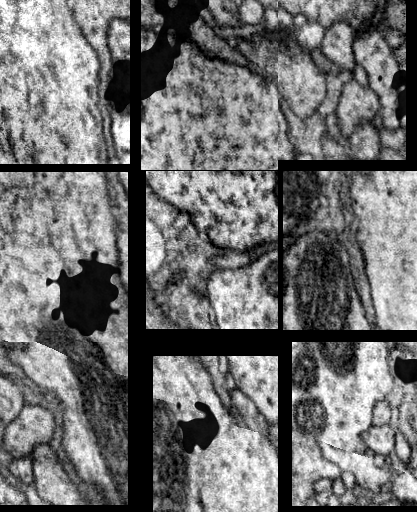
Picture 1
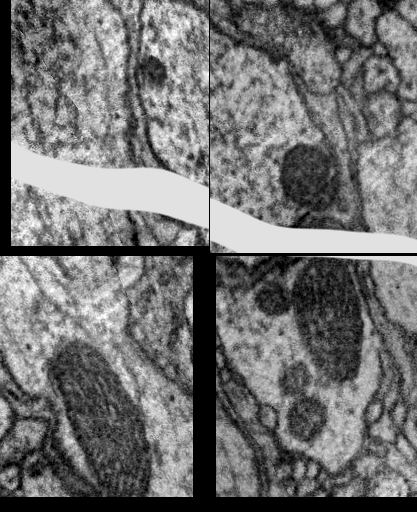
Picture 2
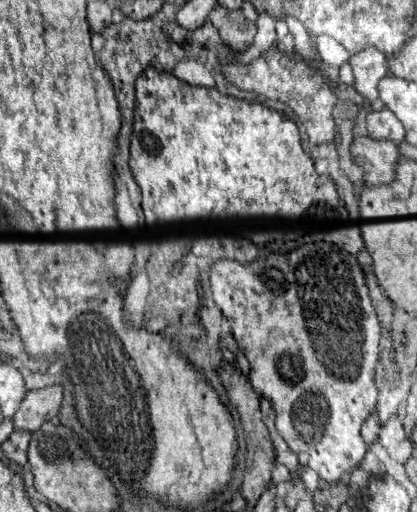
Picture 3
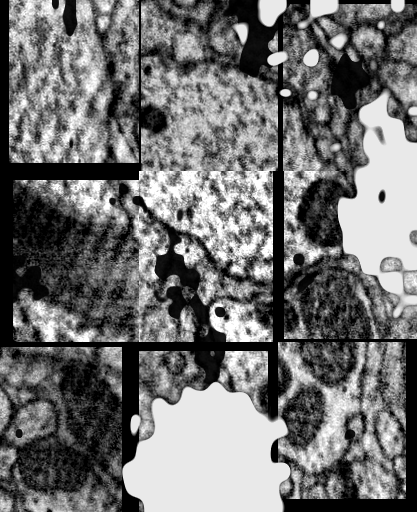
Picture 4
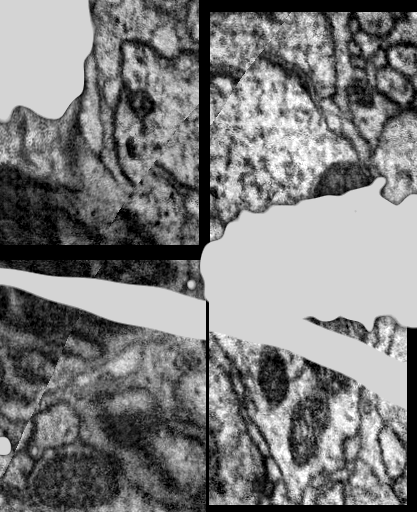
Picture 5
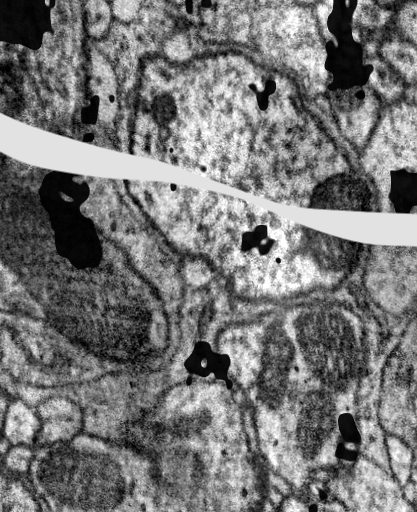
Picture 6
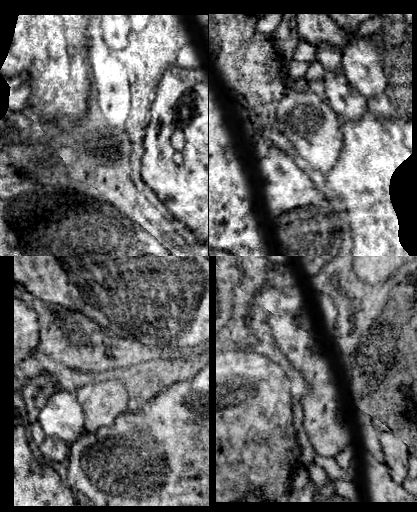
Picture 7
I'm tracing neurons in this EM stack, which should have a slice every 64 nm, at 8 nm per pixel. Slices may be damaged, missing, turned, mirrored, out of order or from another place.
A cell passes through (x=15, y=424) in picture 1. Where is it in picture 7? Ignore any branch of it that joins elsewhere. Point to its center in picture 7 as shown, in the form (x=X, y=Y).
(x=104, y=403)

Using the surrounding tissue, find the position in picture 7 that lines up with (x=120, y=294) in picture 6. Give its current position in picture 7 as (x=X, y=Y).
(x=164, y=269)

